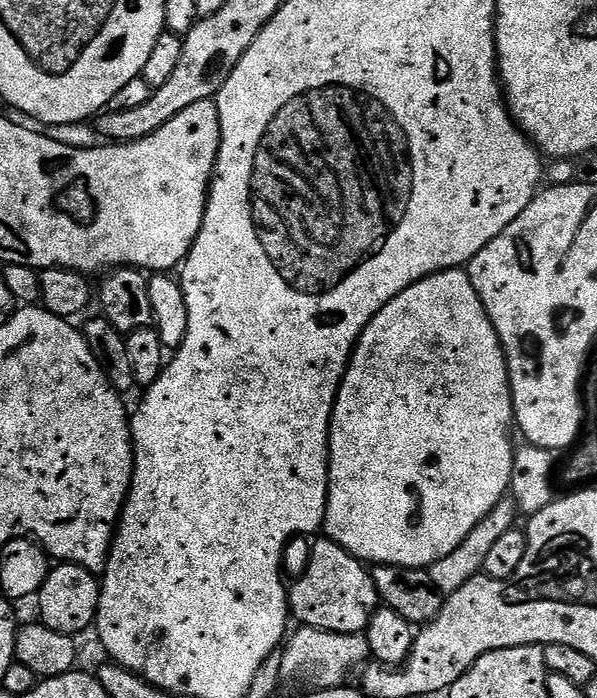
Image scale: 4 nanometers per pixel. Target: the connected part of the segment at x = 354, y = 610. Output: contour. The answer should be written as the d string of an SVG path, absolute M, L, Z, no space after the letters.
M320 538L308 556L304 573L297 578L296 585L291 585L288 606L303 627L338 635L358 635L367 633L372 615L378 610L378 597L371 571L333 540Z

